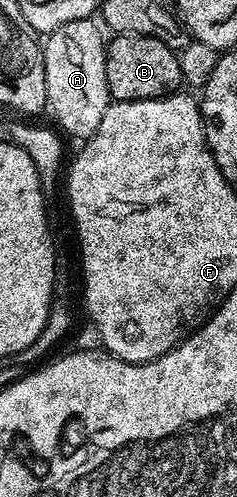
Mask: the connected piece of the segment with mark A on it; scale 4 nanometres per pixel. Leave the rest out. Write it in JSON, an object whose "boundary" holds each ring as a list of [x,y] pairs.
{"boundary":[[[92,18],[71,21],[59,29],[48,32],[44,40],[43,65],[46,69],[46,101],[47,111],[53,114],[58,128],[66,136],[74,135],[78,141],[90,139],[99,129],[99,121],[103,121],[103,113],[107,113],[110,105],[109,90],[107,89],[107,73],[105,72],[105,45],[106,40],[101,39],[102,28]]]}

